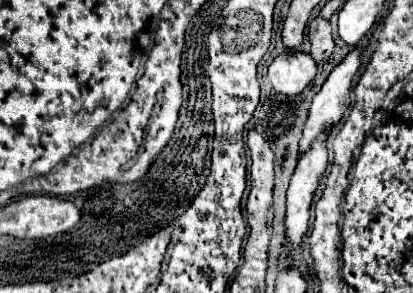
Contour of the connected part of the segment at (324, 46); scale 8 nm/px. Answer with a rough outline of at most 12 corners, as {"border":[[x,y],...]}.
{"border":[[331,21],[309,23],[311,55],[317,63],[333,53]]}

